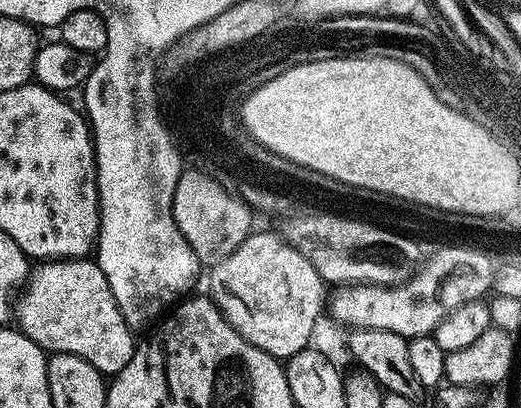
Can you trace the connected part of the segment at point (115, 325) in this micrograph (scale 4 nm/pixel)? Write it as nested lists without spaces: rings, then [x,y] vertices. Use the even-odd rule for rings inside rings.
[[[89,257],[85,258],[60,258],[57,260],[42,260],[37,263],[27,274],[24,285],[21,287],[20,293],[16,298],[16,318],[18,314],[18,322],[16,321],[17,329],[21,330],[22,333],[28,335],[37,346],[49,352],[50,354],[75,354],[80,356],[84,360],[88,360],[88,364],[92,364],[92,368],[99,370],[103,376],[113,376],[120,373],[124,368],[124,364],[128,364],[128,360],[132,360],[134,355],[134,347],[136,345],[136,338],[133,338],[132,327],[124,320],[122,310],[116,304],[114,299],[114,293],[112,288],[108,284],[106,279],[106,272],[98,267],[97,261],[91,260]]]

